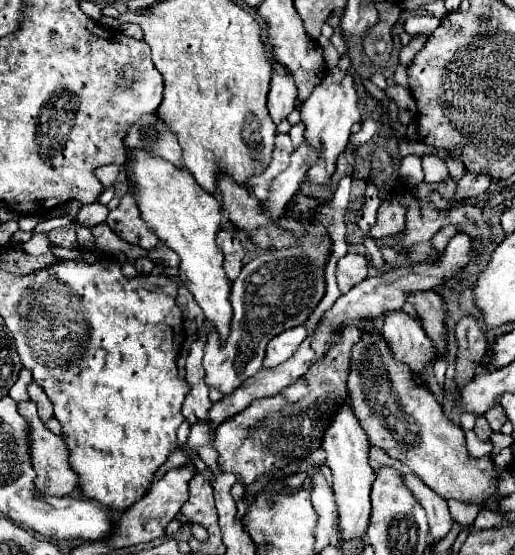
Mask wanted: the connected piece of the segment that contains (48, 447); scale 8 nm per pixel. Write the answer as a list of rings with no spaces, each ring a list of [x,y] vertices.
[[[33,400],[27,402],[19,402],[19,412],[31,422],[31,454],[33,454],[33,466],[37,470],[37,478],[35,478],[35,486],[39,492],[49,494],[49,496],[69,496],[75,492],[77,484],[79,484],[79,476],[75,474],[75,470],[71,468],[71,454],[69,448],[65,446],[63,436],[53,434],[49,428],[45,428],[45,424],[39,420],[37,416],[37,406]]]

